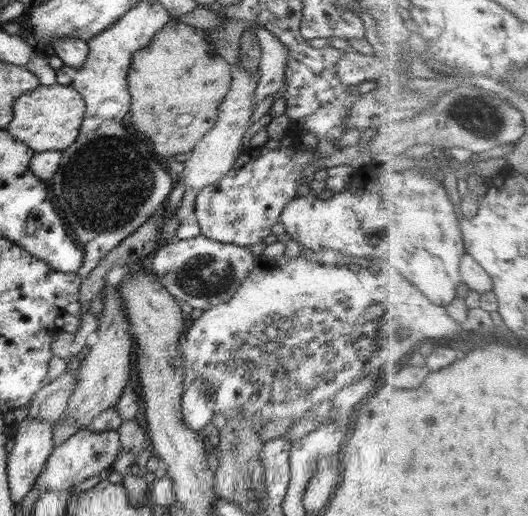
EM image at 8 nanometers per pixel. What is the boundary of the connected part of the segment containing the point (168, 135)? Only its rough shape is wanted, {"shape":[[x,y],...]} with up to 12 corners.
{"shape":[[170,19],[128,69],[130,126],[168,163],[217,121],[230,65]]}

